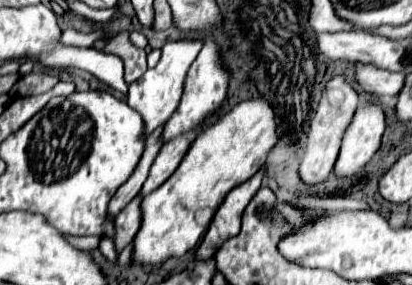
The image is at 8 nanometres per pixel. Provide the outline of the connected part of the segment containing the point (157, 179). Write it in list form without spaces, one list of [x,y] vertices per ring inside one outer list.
[[[183,134],[181,138],[173,138],[173,142],[165,144],[161,148],[161,152],[157,154],[157,158],[155,158],[155,162],[153,162],[153,166],[149,170],[149,178],[145,180],[145,184],[143,184],[141,192],[139,192],[141,196],[147,196],[153,190],[157,190],[177,170],[181,158],[185,156],[185,152],[191,146],[195,136],[197,134]]]

